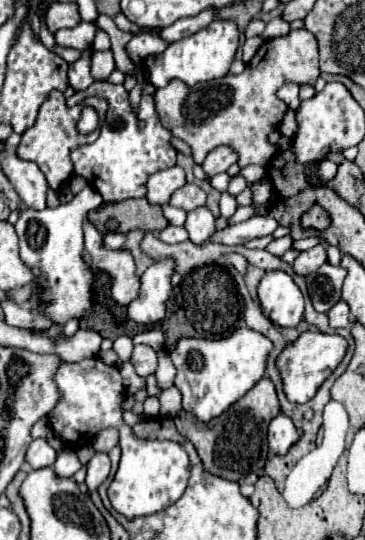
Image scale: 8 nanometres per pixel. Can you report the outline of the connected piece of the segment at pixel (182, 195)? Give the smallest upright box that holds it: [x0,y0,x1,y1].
[169,184,205,212]

